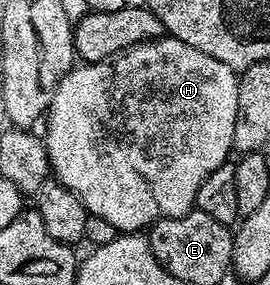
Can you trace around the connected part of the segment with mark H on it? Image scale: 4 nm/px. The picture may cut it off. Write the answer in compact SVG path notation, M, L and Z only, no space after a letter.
M164 35L158 41L146 41L135 45L132 49L118 53L116 57L106 61L76 64L60 78L45 114L45 144L54 180L60 181L65 187L69 187L69 191L76 193L90 216L113 223L113 227L119 233L138 233L163 217L180 217L191 212L195 208L197 191L201 191L201 183L205 183L205 179L209 179L209 175L213 175L217 167L228 164L230 157L227 156L232 156L233 123L237 123L238 86L236 70L213 59L213 55L205 55L205 51L197 51L197 47L189 47L189 43L181 43L170 35Z

